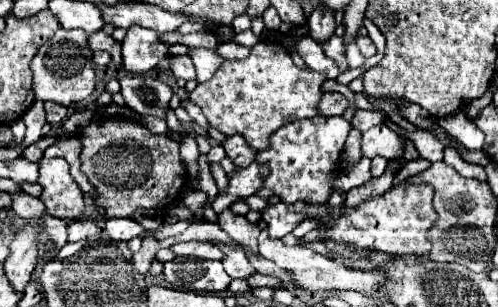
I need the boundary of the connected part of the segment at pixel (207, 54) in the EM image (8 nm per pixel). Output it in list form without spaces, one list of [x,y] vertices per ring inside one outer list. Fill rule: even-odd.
[[[192,49],[190,57],[194,61],[194,67],[200,73],[200,83],[208,81],[224,61],[216,51],[210,51],[210,49]]]

